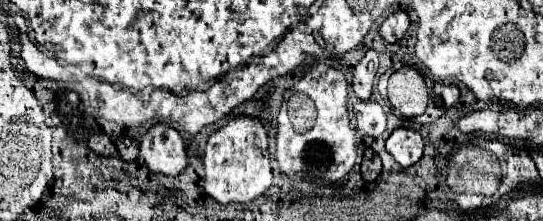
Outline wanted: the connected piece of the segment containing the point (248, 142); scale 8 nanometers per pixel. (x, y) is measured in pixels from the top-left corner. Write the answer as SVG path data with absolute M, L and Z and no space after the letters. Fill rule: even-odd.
M238 116L216 130L204 150L204 190L220 204L250 202L272 186L272 168L268 154L268 134L264 126L250 118ZM260 132L260 146L254 146L254 136Z

